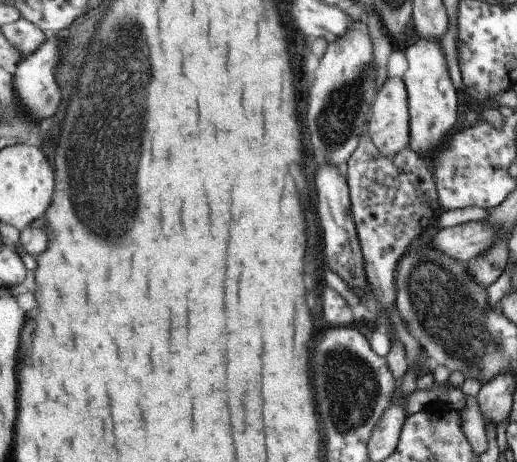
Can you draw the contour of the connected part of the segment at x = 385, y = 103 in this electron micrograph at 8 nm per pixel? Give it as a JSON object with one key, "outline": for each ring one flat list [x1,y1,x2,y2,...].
{"outline":[[389,77,379,89,373,107,373,115,368,119,369,134,382,155,386,157,397,156,411,143,410,95,405,81]]}

